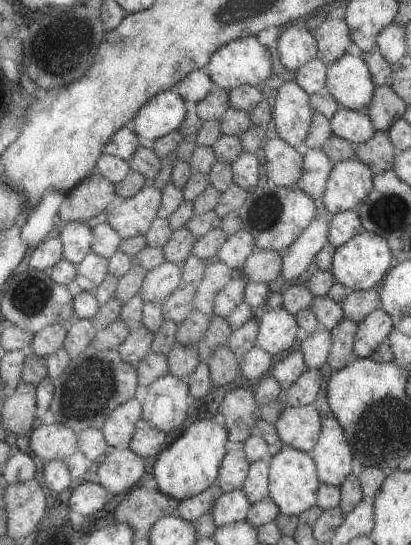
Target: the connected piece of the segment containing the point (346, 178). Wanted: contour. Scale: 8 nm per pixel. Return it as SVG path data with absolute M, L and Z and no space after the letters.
M357 159L332 165L318 204L330 215L354 209L367 196L372 185L372 172Z

